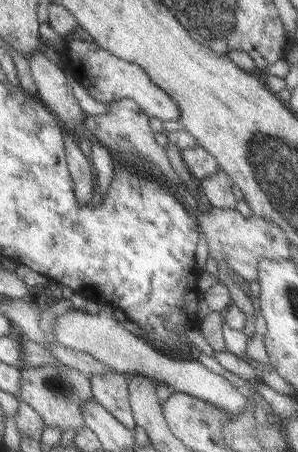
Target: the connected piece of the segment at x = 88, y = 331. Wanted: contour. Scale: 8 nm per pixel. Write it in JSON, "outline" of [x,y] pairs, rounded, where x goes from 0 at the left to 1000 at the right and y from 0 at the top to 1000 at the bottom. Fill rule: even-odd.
{"outline":[[[228,684],[211,695],[188,699],[181,708],[181,739],[188,739],[188,759],[215,770],[268,774],[289,779],[376,814],[383,825],[403,825],[419,832],[470,830],[480,834],[537,841],[564,854],[577,854],[591,867],[611,867],[631,876],[651,876],[664,885],[685,885],[708,894],[715,903],[732,903],[779,920],[789,929],[826,898],[826,878],[792,865],[742,830],[695,819],[664,796],[587,796],[560,792],[530,781],[523,770],[510,770],[483,750],[443,741],[436,732],[416,728],[406,715],[389,710],[376,695],[362,690],[326,690],[322,695],[292,695],[282,686]]]}

